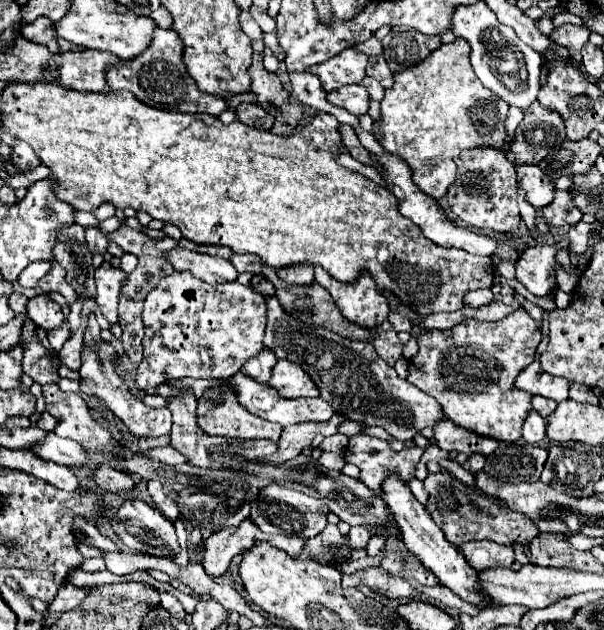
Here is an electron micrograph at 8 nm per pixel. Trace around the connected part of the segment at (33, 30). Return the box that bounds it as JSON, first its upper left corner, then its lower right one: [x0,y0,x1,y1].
[21,17,59,53]

